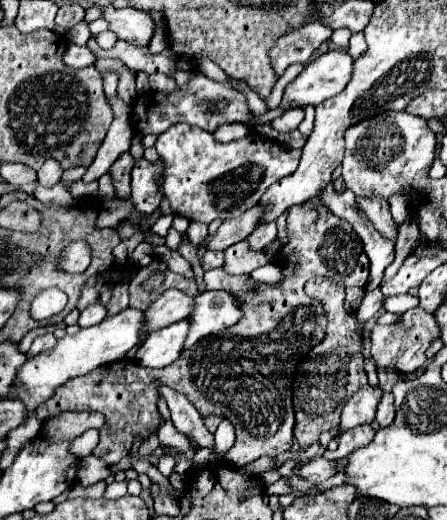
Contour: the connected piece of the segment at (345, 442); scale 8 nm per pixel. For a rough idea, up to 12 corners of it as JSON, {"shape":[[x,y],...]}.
{"shape":[[371,425],[343,432],[334,451],[325,450],[328,460],[346,458],[373,440]]}

